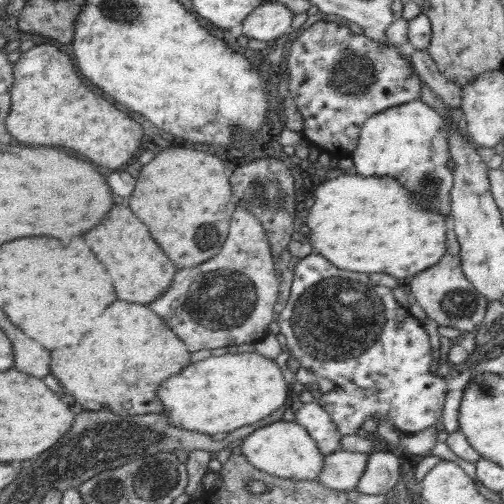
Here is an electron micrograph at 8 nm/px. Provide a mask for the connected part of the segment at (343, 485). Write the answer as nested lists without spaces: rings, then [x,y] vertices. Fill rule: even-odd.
[[[338,450],[325,455],[325,465],[322,467],[317,481],[326,488],[346,491],[356,490],[358,481],[366,470],[370,454],[363,452],[348,452]]]

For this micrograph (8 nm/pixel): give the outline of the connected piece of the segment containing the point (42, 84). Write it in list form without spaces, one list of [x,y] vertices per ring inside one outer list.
[[[42,44],[42,56],[32,54],[32,47],[28,54],[19,56],[13,61],[14,84],[10,89],[11,109],[6,117],[6,130],[24,144],[38,144],[38,146],[64,146],[70,148],[84,158],[106,166],[106,168],[120,168],[126,164],[132,154],[140,146],[140,138],[144,136],[144,130],[138,122],[134,122],[128,114],[116,110],[108,100],[98,96],[96,92],[88,90],[88,86],[80,80],[80,74],[72,63],[70,56],[61,52],[58,47]]]

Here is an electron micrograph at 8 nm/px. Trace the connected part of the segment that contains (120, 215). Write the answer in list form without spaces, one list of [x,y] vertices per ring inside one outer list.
[[[116,204],[106,220],[96,228],[84,234],[86,244],[98,256],[98,260],[106,266],[108,276],[112,278],[116,296],[126,302],[148,304],[156,296],[162,296],[166,288],[170,288],[173,276],[178,271],[176,264],[160,250],[160,246],[148,234],[148,228],[130,212],[130,208]]]

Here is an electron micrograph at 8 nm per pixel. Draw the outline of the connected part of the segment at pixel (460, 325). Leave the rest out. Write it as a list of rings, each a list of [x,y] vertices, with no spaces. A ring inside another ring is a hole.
[[[444,253],[443,257],[422,272],[418,272],[405,282],[409,292],[414,294],[416,303],[426,312],[429,318],[439,325],[452,326],[461,332],[475,332],[486,314],[488,301],[468,281],[461,269],[459,255]]]

